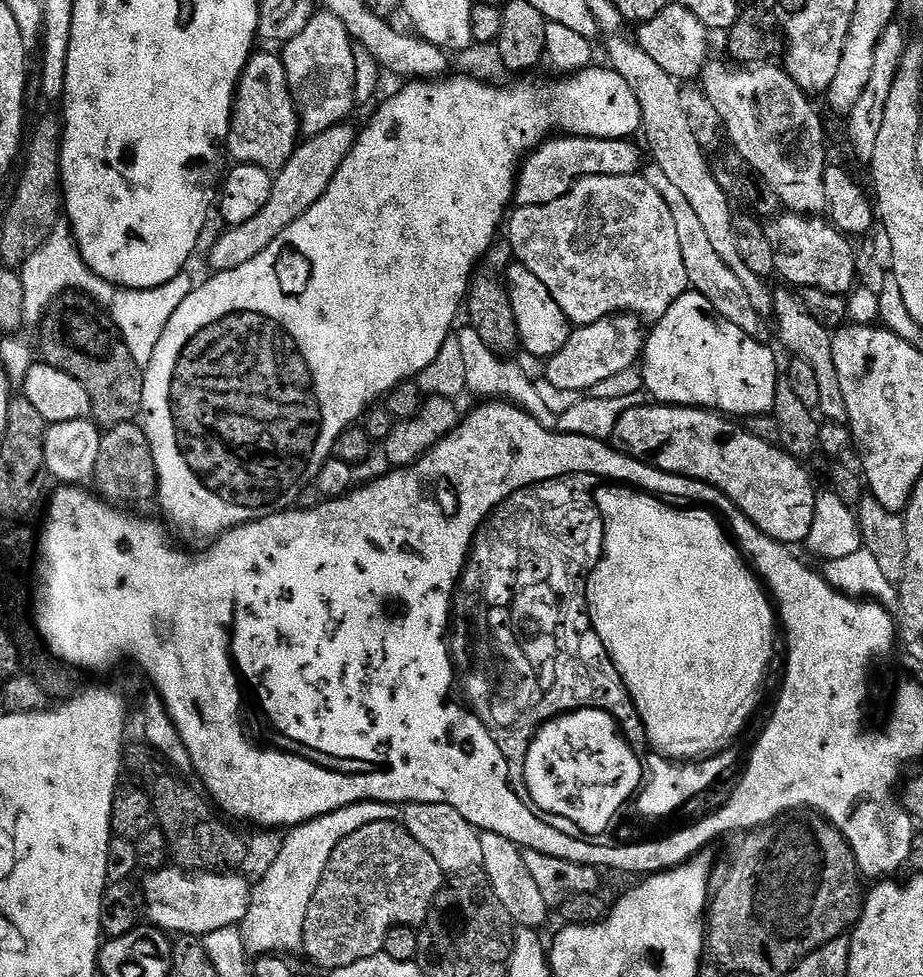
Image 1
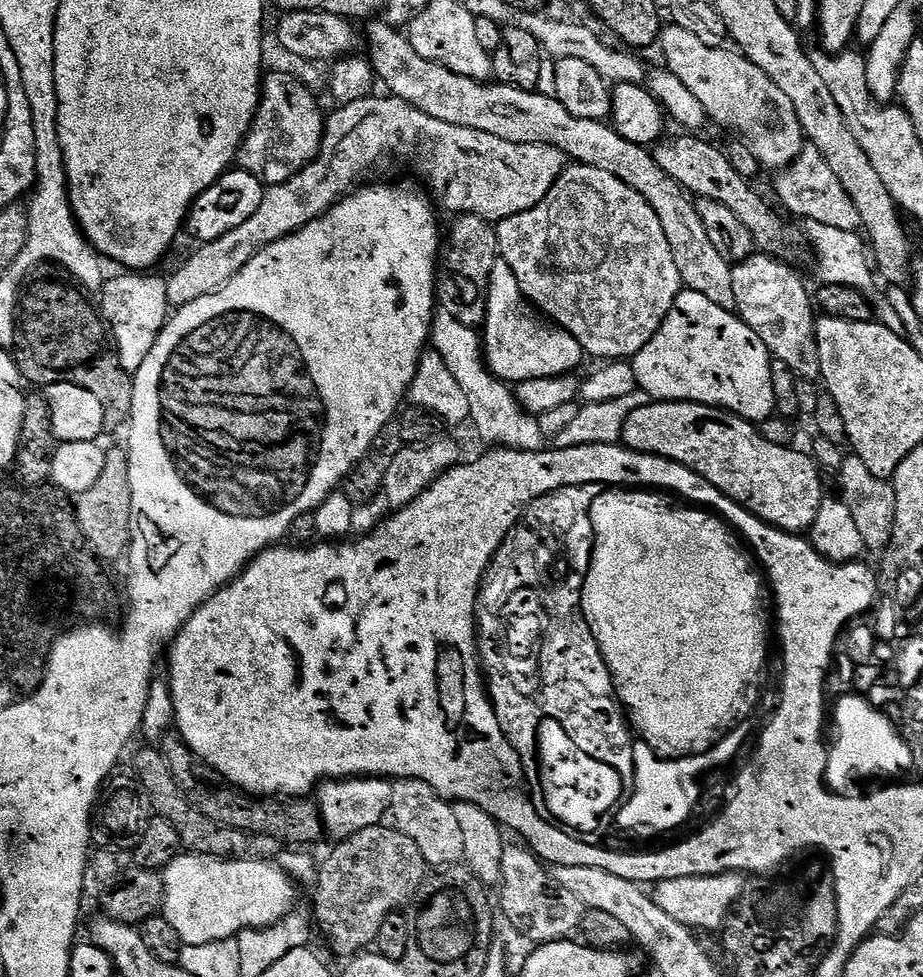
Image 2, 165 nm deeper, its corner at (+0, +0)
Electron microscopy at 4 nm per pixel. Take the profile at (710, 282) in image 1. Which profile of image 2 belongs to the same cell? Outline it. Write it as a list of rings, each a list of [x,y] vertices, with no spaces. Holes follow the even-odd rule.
[[[378,22],[369,26],[368,52],[375,79],[381,85],[384,83],[391,95],[422,110],[422,114],[454,126],[494,134],[506,142],[549,144],[575,163],[606,170],[606,174],[614,174],[614,178],[626,182],[626,186],[638,190],[638,194],[642,194],[642,198],[654,206],[654,214],[658,214],[658,222],[662,222],[662,231],[670,244],[670,254],[674,254],[674,266],[678,266],[681,285],[689,292],[705,295],[716,306],[735,311],[731,282],[733,265],[728,264],[718,250],[714,250],[710,238],[706,238],[706,230],[702,227],[693,201],[680,185],[664,173],[655,155],[645,145],[626,142],[626,138],[618,135],[616,129],[607,123],[575,117],[555,96],[454,74],[446,66],[422,58],[422,54],[410,46],[407,35],[388,23]]]

